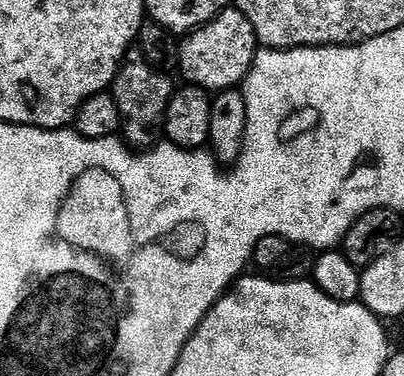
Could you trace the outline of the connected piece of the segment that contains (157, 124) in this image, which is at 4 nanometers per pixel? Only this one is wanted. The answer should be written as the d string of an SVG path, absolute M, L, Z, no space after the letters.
M129 57L117 68L117 75L111 84L111 94L115 105L119 105L121 118L120 134L126 144L137 149L148 149L153 146L153 134L162 130L165 121L165 109L169 98L173 96L175 83L164 71L157 71L140 57Z

